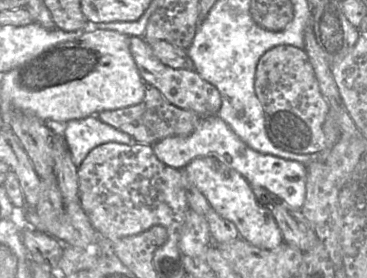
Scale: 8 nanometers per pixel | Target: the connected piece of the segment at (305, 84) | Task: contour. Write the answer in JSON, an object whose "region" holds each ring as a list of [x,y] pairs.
{"region":[[[279,45],[266,51],[258,61],[254,88],[261,103],[259,113],[252,119],[251,130],[248,128],[238,137],[251,149],[287,160],[308,163],[327,148],[327,139],[323,129],[327,114],[331,108],[323,96],[314,68],[304,49],[291,45]]]}

